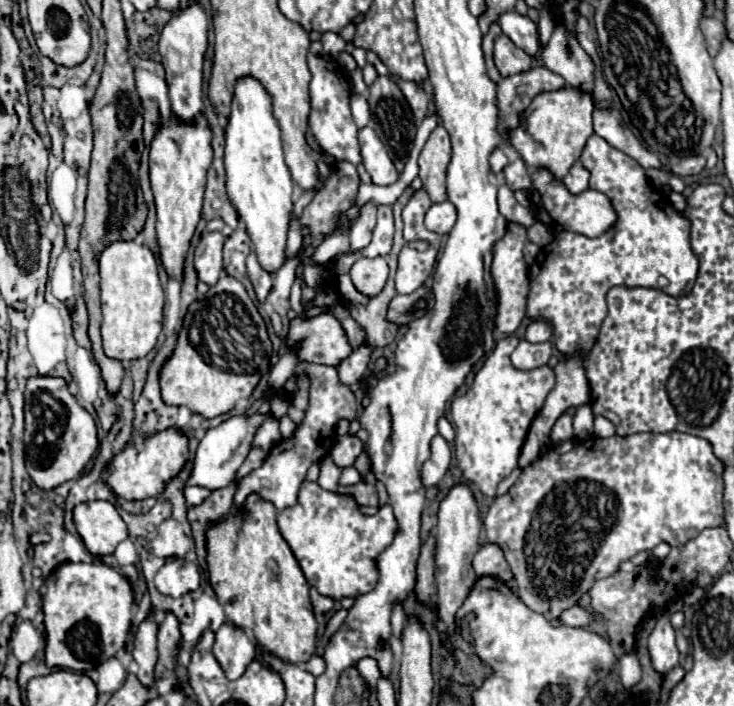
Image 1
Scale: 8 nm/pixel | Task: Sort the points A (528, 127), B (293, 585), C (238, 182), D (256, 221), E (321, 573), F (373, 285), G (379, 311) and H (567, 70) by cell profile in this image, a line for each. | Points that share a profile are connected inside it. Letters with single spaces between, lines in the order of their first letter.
A
B
C D
E
F
G
H

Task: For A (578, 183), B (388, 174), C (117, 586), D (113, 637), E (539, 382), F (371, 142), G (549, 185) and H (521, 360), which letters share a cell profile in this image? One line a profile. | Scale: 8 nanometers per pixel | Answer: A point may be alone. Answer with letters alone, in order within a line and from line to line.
A
B F
C D
E
G
H

